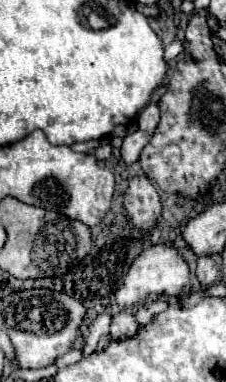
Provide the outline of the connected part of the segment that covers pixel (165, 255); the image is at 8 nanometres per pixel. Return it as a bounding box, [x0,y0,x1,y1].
[117,245,189,307]

